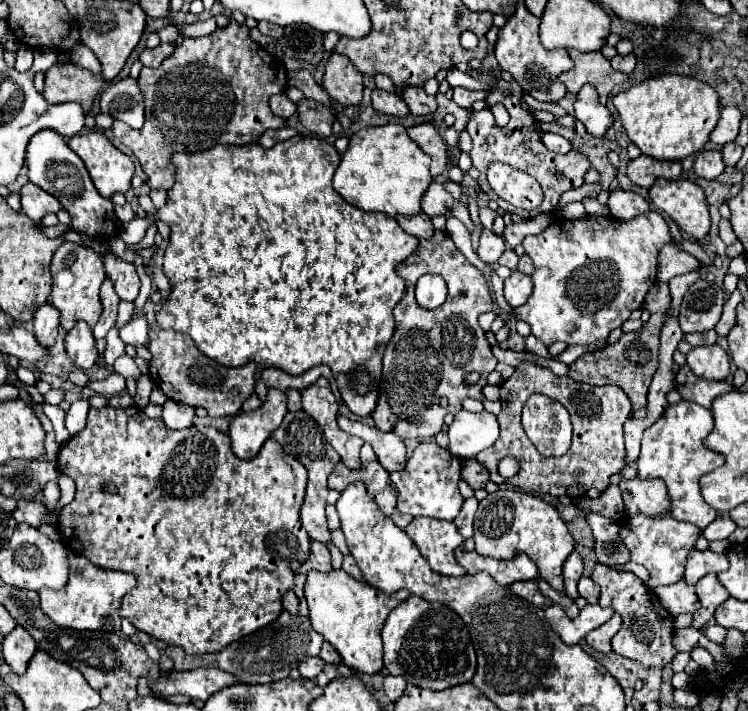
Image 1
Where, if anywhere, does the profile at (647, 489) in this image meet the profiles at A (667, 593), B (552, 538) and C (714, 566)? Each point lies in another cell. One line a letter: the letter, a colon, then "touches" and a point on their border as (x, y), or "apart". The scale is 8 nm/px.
A: apart
B: apart
C: apart

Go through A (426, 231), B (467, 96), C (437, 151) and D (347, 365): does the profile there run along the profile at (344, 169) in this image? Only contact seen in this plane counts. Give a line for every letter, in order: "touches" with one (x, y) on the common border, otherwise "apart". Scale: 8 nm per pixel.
A: touches (408, 217)
B: apart
C: touches (423, 150)
D: touches (351, 203)

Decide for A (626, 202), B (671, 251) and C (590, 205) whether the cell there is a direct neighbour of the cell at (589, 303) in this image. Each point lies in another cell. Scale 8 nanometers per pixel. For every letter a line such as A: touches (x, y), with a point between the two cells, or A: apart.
A: touches (629, 219)
B: touches (657, 259)
C: touches (597, 215)

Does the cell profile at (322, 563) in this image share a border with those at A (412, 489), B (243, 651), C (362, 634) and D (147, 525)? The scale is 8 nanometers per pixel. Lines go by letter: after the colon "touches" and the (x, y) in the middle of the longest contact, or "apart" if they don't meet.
A: apart
B: apart
C: touches (318, 570)
D: touches (307, 557)

